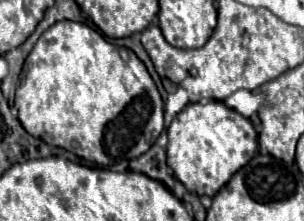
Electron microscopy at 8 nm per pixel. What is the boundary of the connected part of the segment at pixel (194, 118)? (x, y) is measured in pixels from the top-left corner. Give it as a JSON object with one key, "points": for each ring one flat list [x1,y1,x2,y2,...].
{"points":[[222,101,188,103,168,127,170,151,166,149,168,167,184,187,196,195,214,197,230,177,242,169,258,151,258,133,252,123]]}

